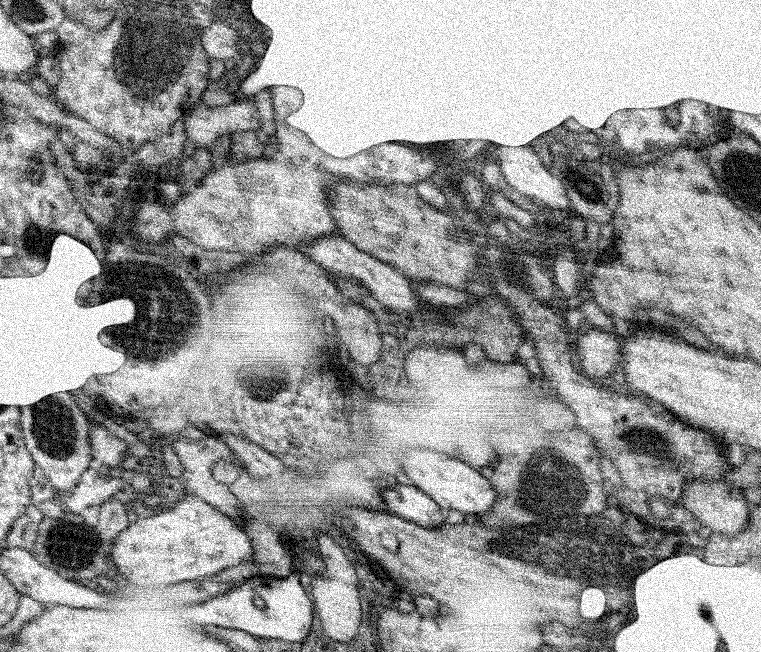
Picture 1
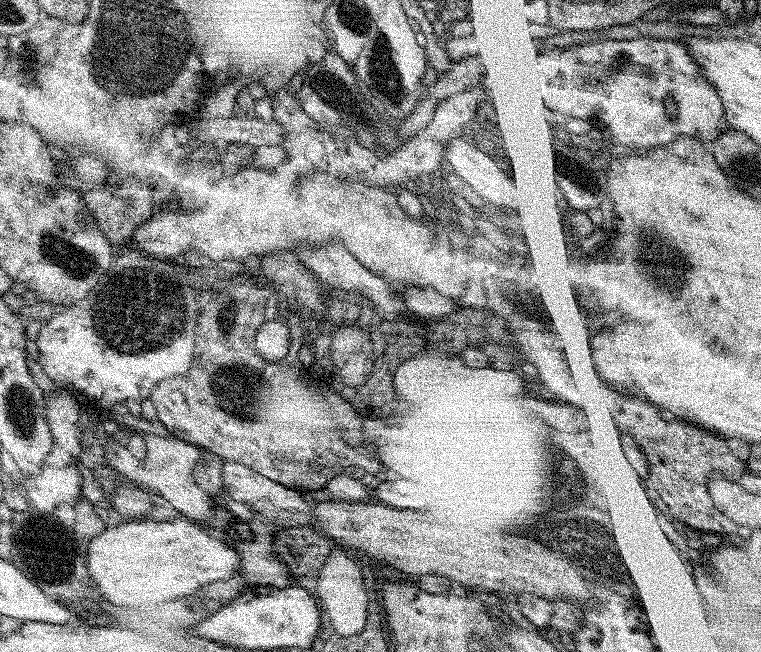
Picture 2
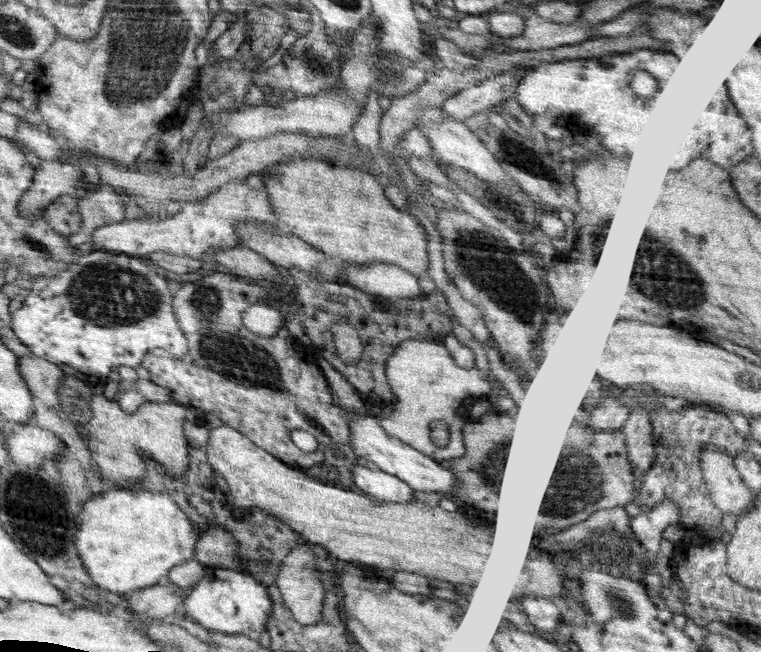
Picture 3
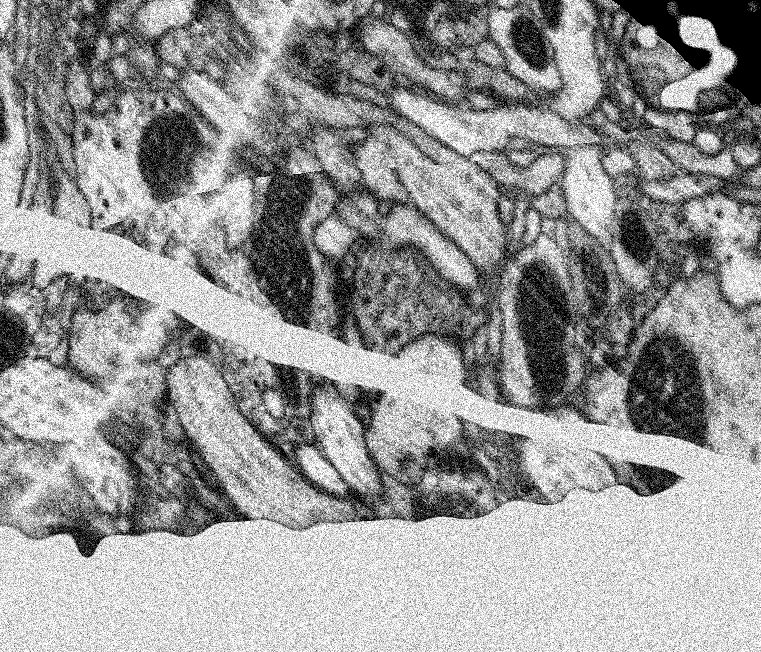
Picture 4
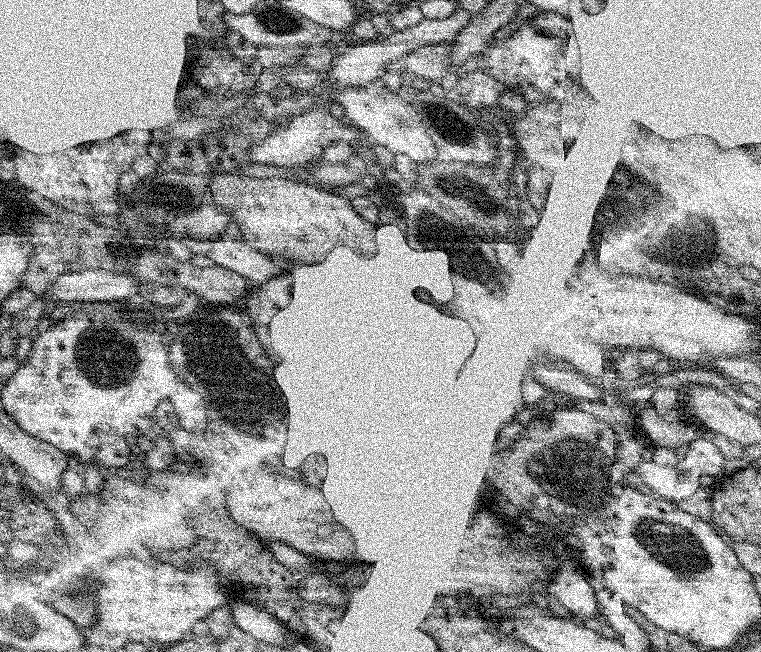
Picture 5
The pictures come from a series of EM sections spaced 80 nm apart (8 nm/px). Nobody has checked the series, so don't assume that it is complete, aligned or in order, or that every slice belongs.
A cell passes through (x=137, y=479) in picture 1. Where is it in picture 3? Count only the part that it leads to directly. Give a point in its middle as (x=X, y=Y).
(x=29, y=447)

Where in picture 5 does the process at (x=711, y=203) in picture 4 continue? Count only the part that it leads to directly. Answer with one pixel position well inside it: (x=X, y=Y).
(x=535, y=56)

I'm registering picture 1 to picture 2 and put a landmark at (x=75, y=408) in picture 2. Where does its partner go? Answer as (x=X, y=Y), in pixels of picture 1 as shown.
(x=105, y=422)

